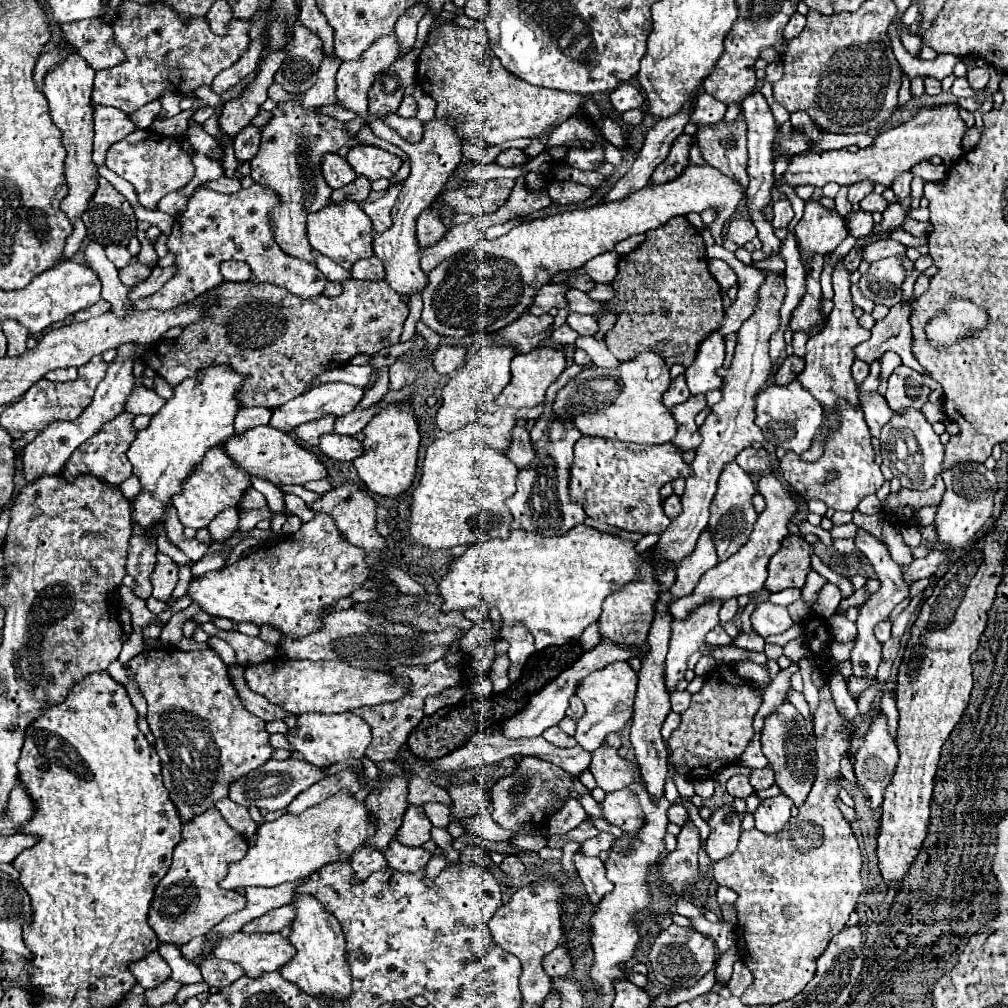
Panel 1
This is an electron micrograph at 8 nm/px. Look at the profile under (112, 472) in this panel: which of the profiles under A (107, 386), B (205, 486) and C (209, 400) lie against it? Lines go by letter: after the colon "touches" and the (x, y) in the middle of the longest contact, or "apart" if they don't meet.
A: touches (89, 438)
B: apart
C: touches (127, 455)

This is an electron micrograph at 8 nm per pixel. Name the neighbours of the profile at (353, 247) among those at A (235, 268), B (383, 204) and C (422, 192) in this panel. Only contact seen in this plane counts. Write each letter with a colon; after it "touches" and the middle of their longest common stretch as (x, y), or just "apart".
A: apart
B: touches (367, 216)
C: touches (371, 245)

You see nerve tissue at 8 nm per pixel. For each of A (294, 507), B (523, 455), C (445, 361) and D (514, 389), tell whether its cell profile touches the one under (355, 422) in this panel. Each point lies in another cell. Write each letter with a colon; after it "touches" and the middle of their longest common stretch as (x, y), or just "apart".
A: apart
B: apart
C: apart
D: apart

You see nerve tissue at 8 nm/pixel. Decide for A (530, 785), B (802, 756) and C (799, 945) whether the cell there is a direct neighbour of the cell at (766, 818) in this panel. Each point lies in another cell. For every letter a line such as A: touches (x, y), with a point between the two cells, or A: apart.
A: apart
B: touches (788, 796)
C: touches (775, 833)

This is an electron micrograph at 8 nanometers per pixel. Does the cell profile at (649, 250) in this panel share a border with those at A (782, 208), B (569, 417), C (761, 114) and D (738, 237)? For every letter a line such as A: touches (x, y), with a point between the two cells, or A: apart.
A: apart
B: touches (652, 351)
C: apart
D: apart

